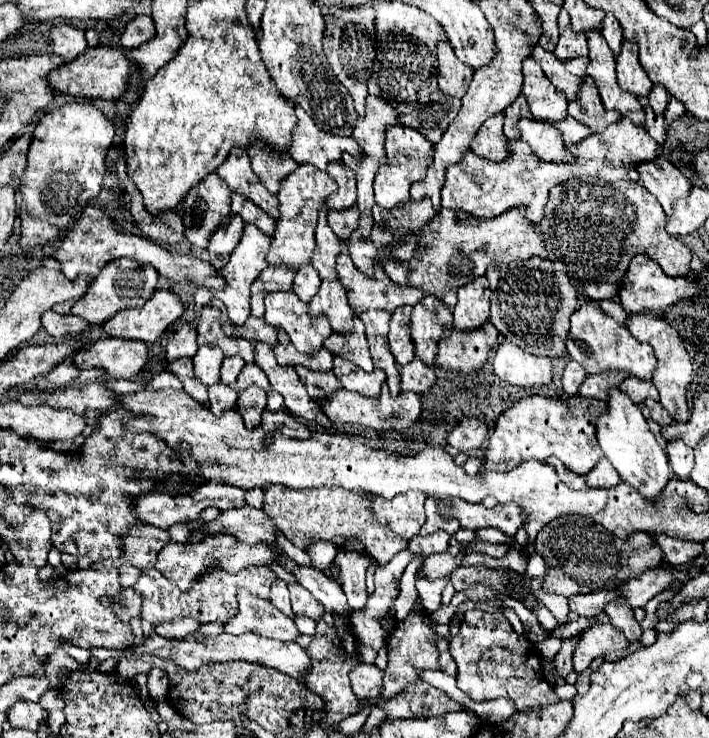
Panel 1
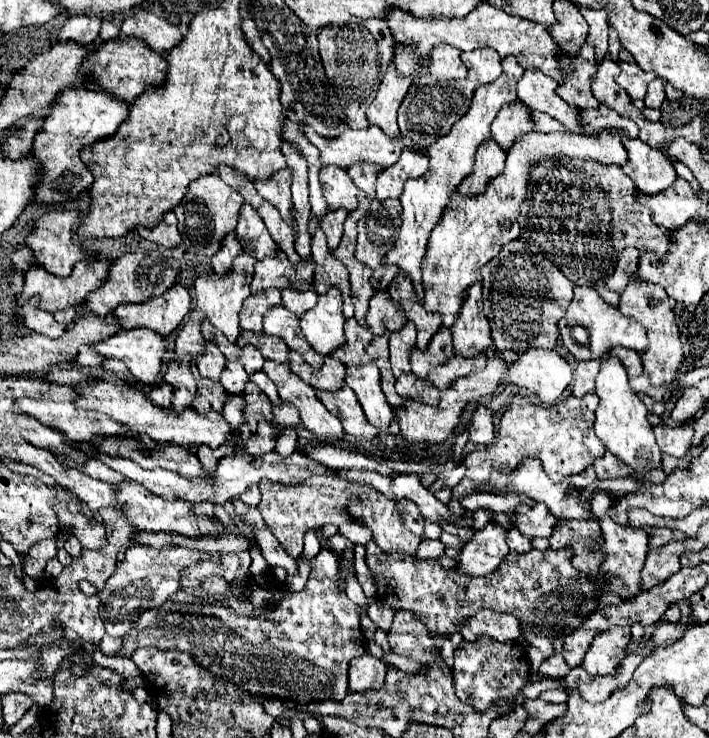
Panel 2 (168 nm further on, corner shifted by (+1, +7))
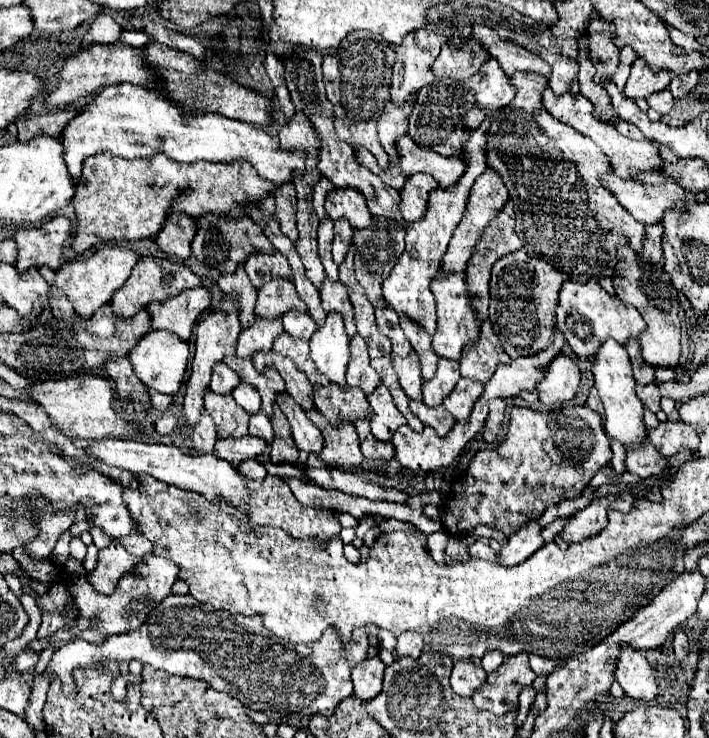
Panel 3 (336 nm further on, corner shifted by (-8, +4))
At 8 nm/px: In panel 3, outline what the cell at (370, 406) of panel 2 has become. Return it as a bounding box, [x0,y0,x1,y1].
[367,385,405,441]

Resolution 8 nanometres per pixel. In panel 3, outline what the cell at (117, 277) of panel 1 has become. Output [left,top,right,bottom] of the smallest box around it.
[111,257,201,319]

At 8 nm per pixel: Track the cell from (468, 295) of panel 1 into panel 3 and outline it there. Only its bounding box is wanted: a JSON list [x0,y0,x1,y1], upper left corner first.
[461,321,509,383]

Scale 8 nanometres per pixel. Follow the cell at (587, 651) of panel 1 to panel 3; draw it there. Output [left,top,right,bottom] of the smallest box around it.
[615,647,659,703]

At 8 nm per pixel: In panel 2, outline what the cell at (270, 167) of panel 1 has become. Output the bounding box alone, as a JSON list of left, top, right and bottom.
[254,170,292,224]

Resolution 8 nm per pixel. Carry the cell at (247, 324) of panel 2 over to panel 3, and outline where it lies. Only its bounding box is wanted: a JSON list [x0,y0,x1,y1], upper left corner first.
[237,319,283,357]

